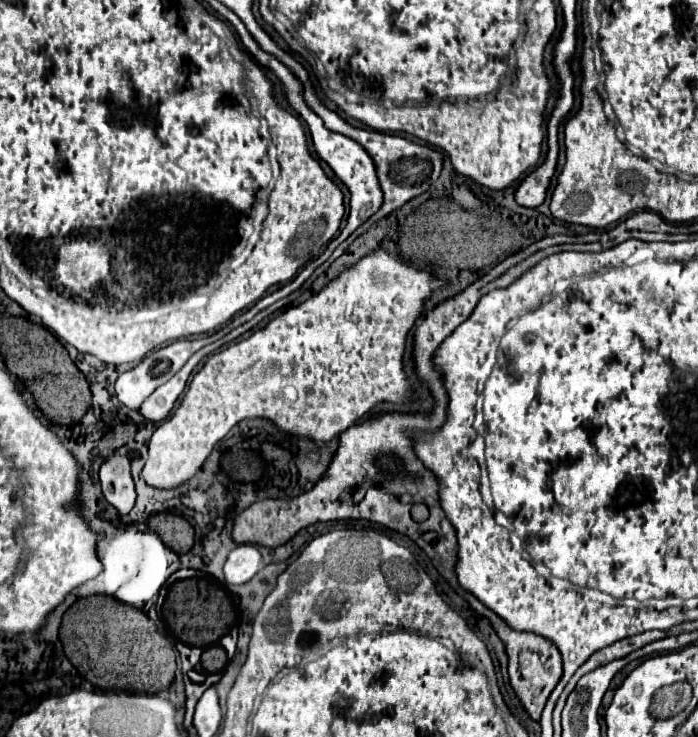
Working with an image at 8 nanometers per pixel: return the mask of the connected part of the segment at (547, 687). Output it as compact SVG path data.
M455 584L455 590L471 604L471 608L473 608L477 614L487 616L487 618L493 622L499 638L503 640L503 644L505 644L507 650L509 650L507 654L509 654L509 680L511 680L511 686L515 688L521 704L523 704L525 710L529 712L529 716L531 716L533 720L539 720L539 716L541 716L541 712L543 712L543 706L545 706L549 694L553 692L553 688L557 686L557 682L561 680L561 674L563 674L561 654L557 652L557 646L555 646L551 640L545 640L545 638L541 638L541 636L537 636L537 634L533 634L533 632L517 632L517 630L509 628L495 612L491 612L487 606L483 606L473 594L465 592L465 590L459 588L457 584Z

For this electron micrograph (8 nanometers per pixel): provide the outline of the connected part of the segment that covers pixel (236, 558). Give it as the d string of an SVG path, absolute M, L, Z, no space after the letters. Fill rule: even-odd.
M251 544L237 546L227 562L225 562L225 582L231 586L239 586L249 582L261 568L261 554Z

